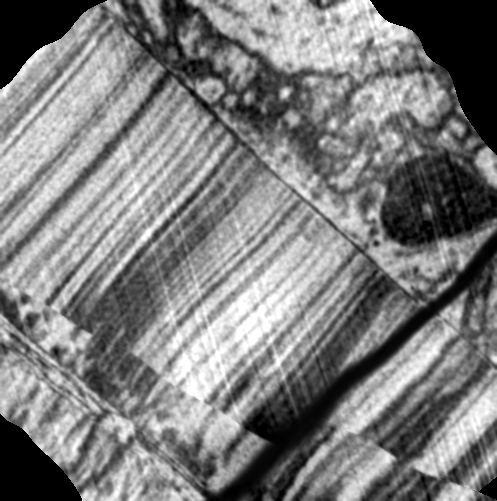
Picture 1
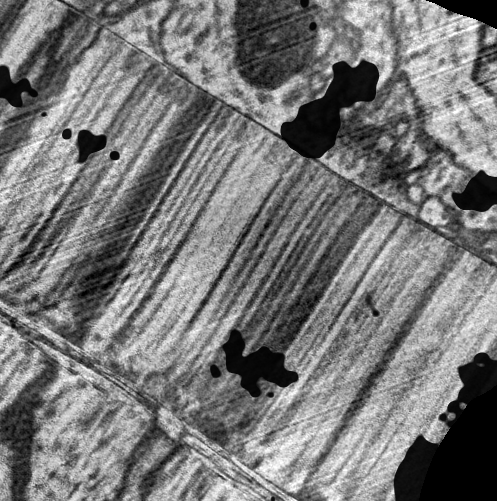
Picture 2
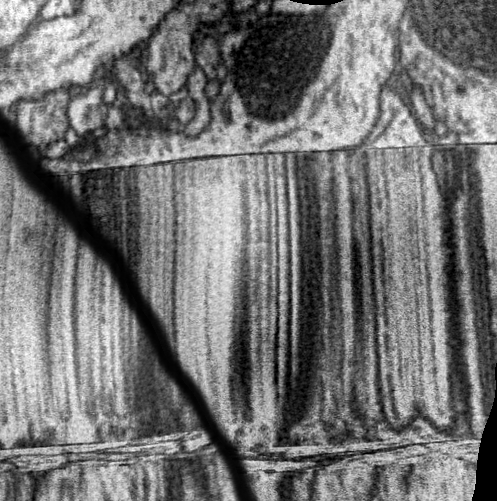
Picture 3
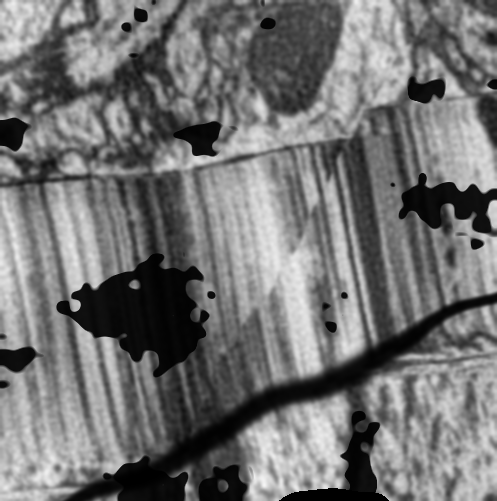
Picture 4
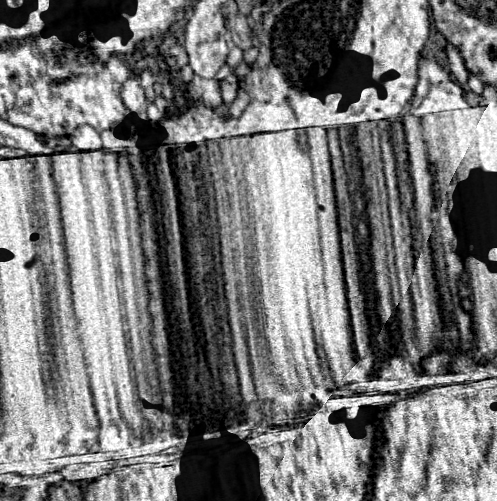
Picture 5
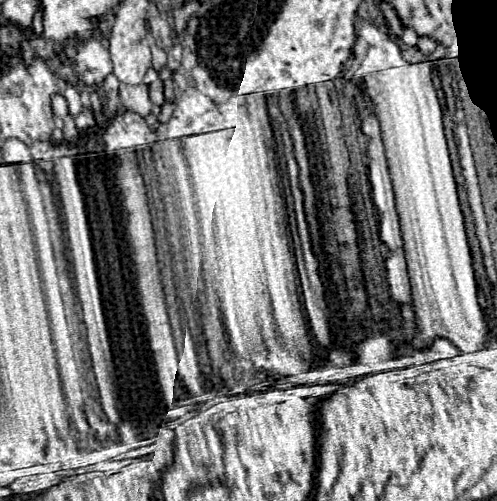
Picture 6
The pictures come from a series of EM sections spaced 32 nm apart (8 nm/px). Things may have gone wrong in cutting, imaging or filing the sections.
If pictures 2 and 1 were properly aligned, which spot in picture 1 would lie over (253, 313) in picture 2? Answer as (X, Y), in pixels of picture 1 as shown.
(164, 292)

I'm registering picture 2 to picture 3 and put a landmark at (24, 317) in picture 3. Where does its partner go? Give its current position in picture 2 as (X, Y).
(380, 399)

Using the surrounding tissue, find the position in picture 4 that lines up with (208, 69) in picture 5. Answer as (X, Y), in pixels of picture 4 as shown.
(190, 89)

